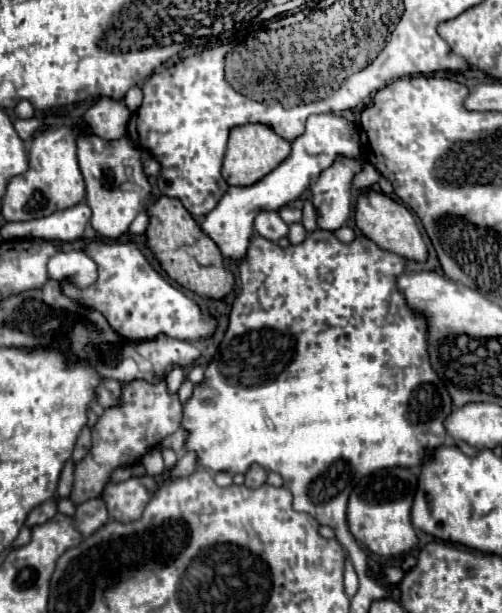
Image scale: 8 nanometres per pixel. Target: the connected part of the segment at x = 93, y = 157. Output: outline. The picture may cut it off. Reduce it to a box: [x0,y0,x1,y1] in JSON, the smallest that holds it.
[77,135,149,239]

